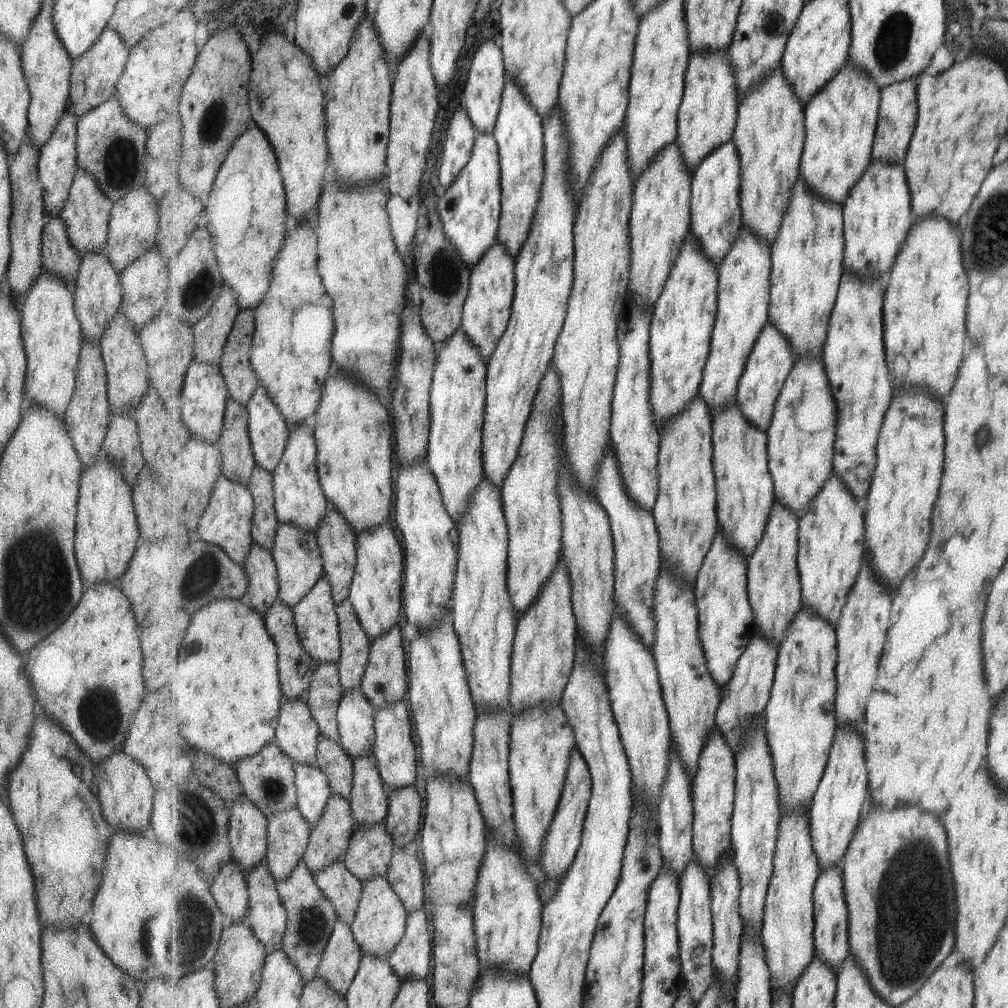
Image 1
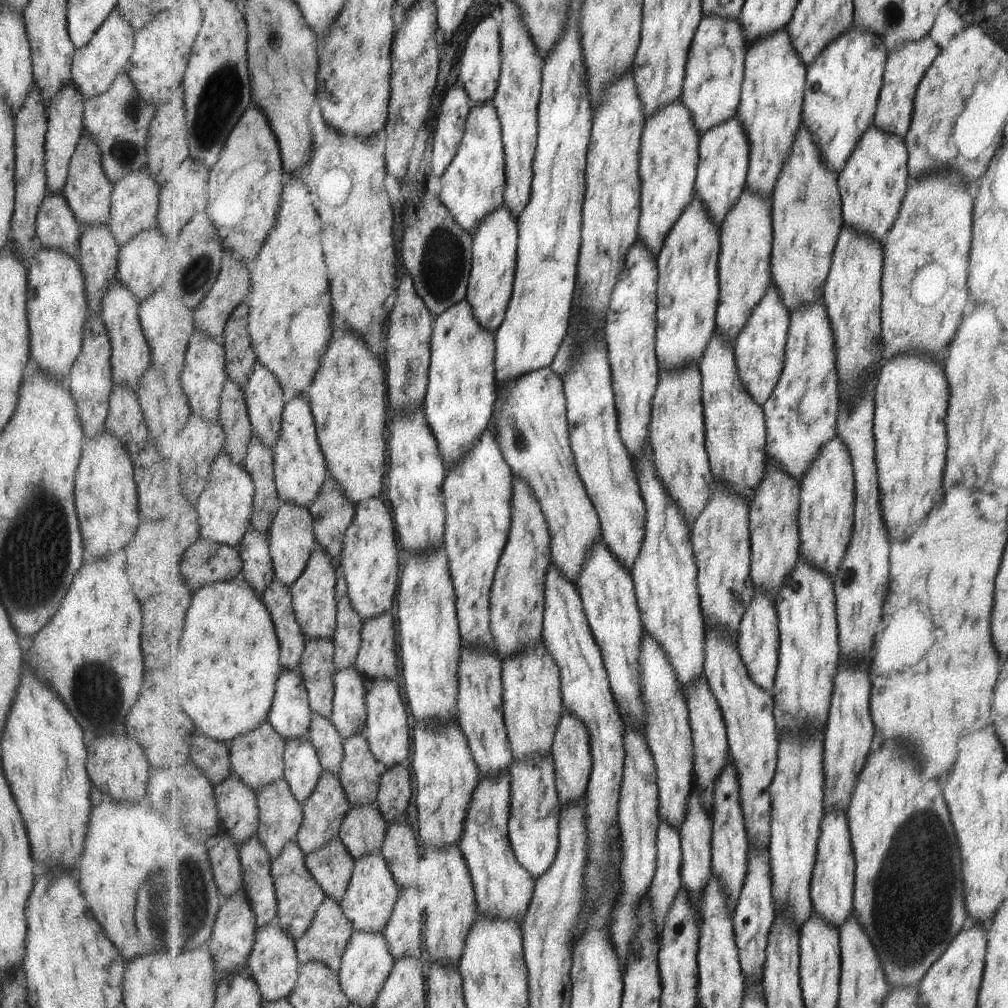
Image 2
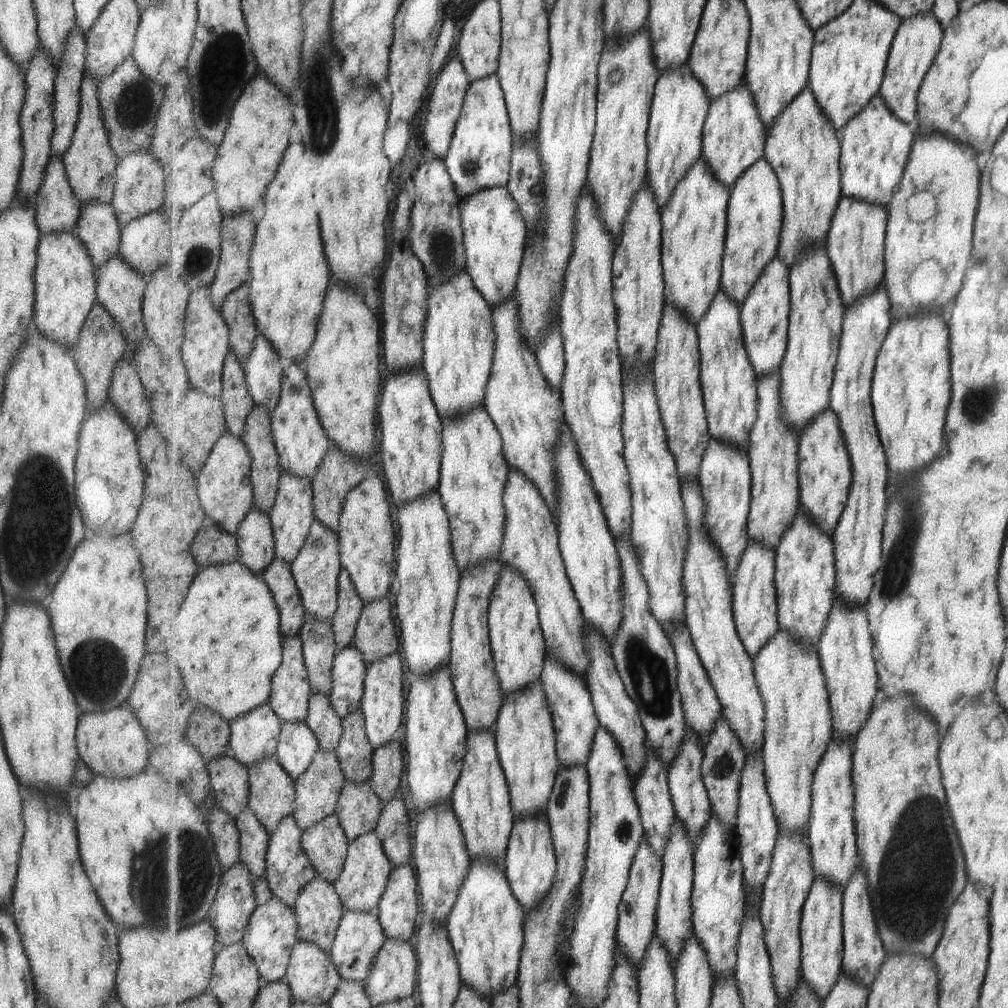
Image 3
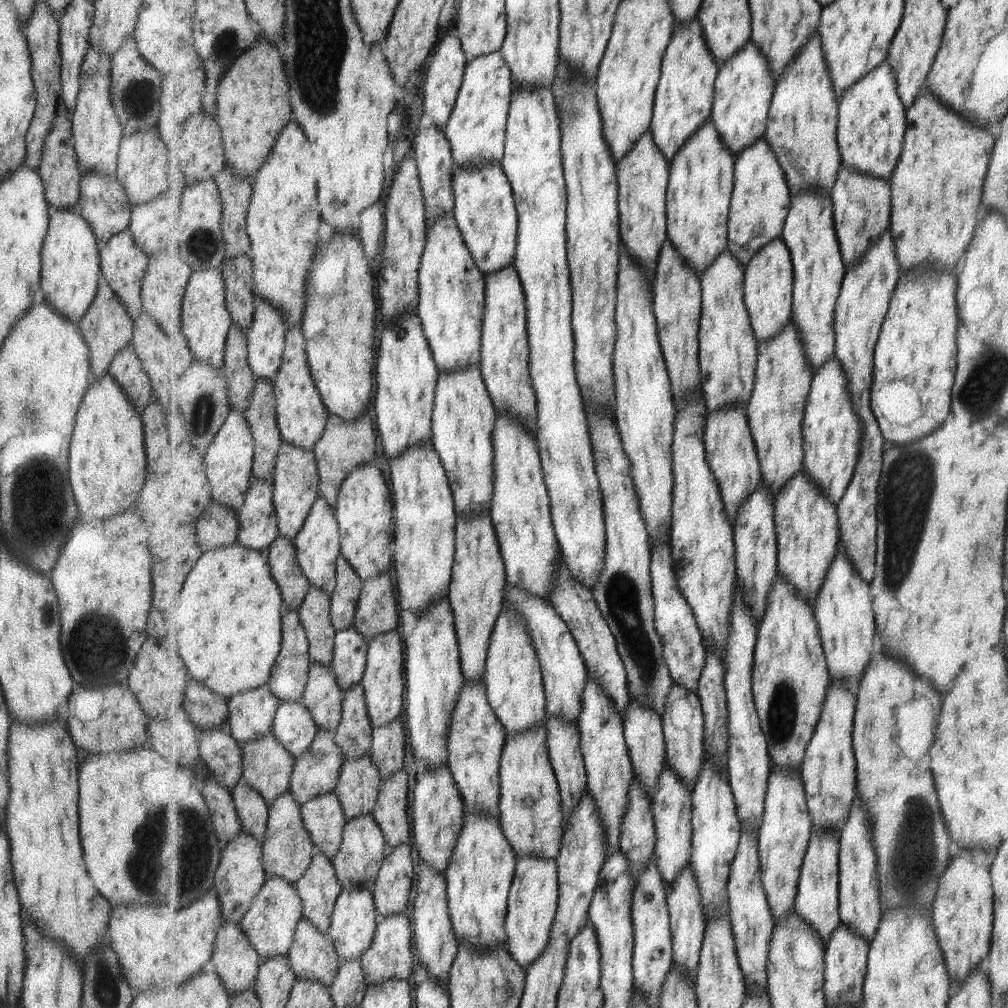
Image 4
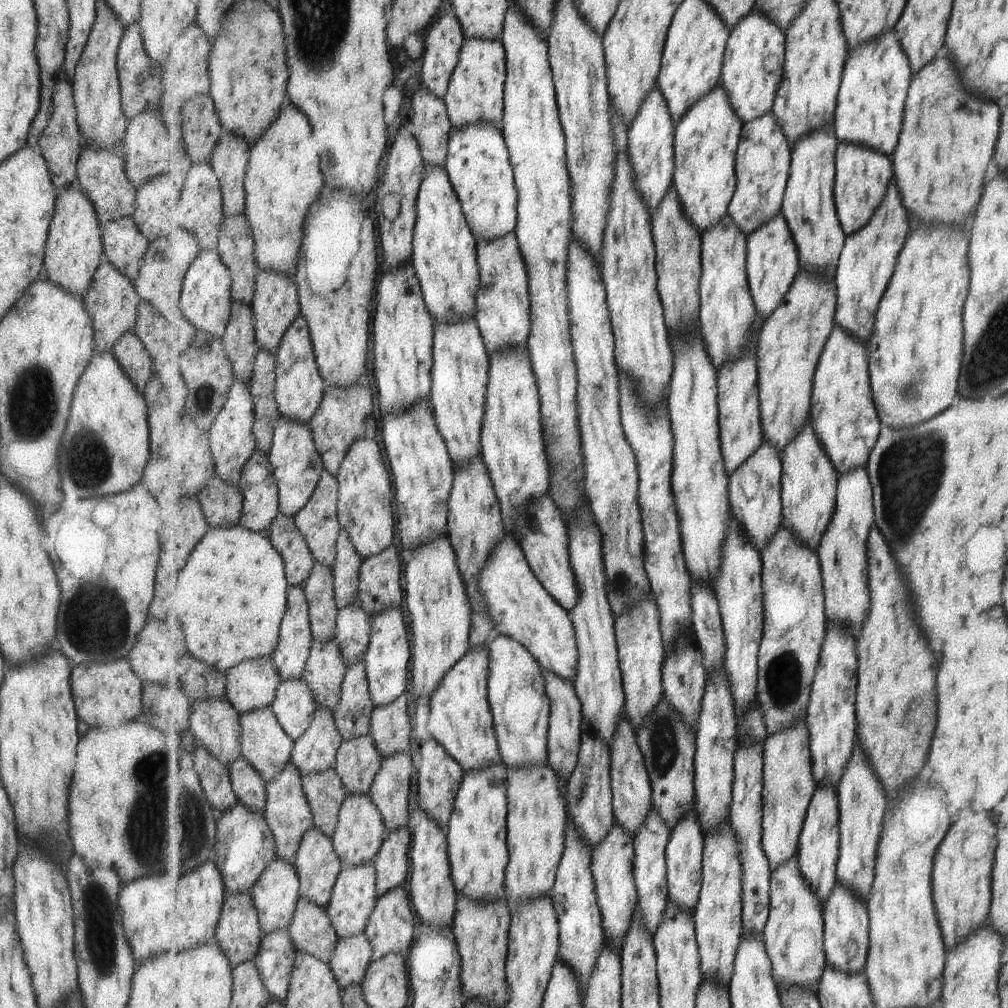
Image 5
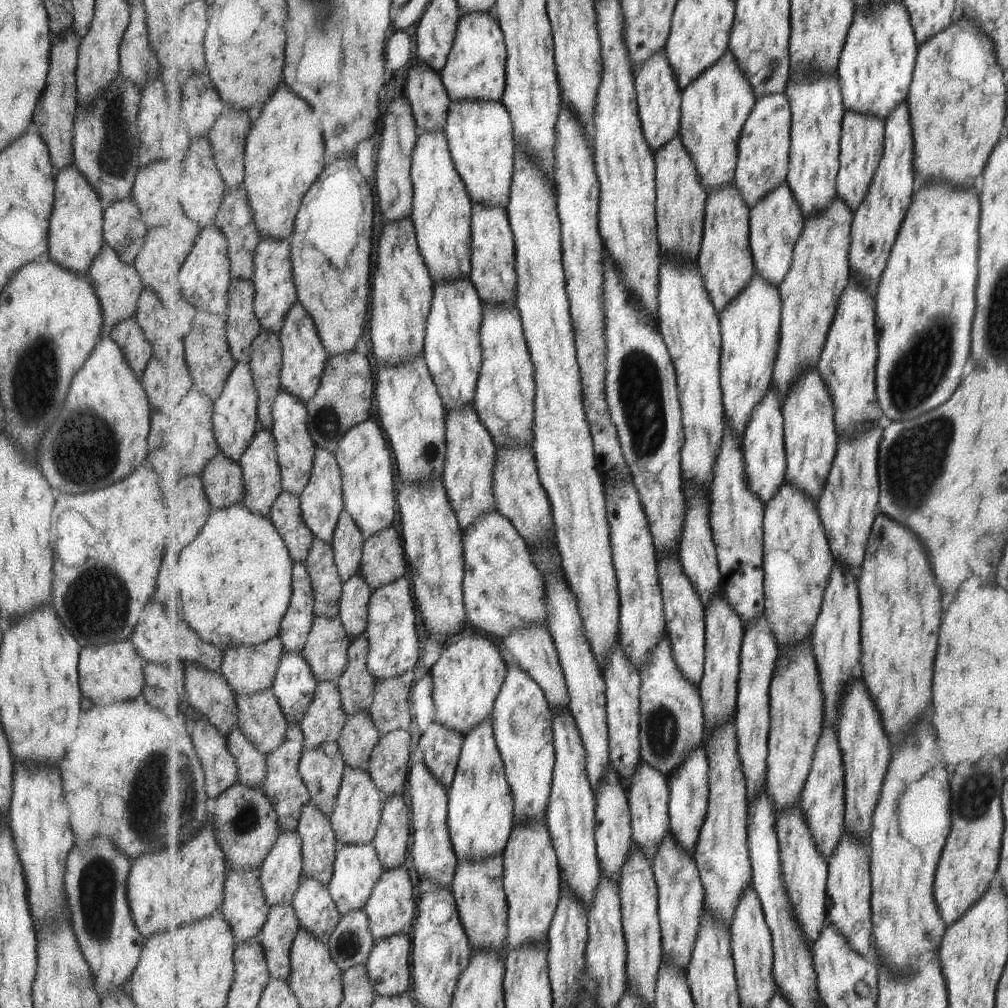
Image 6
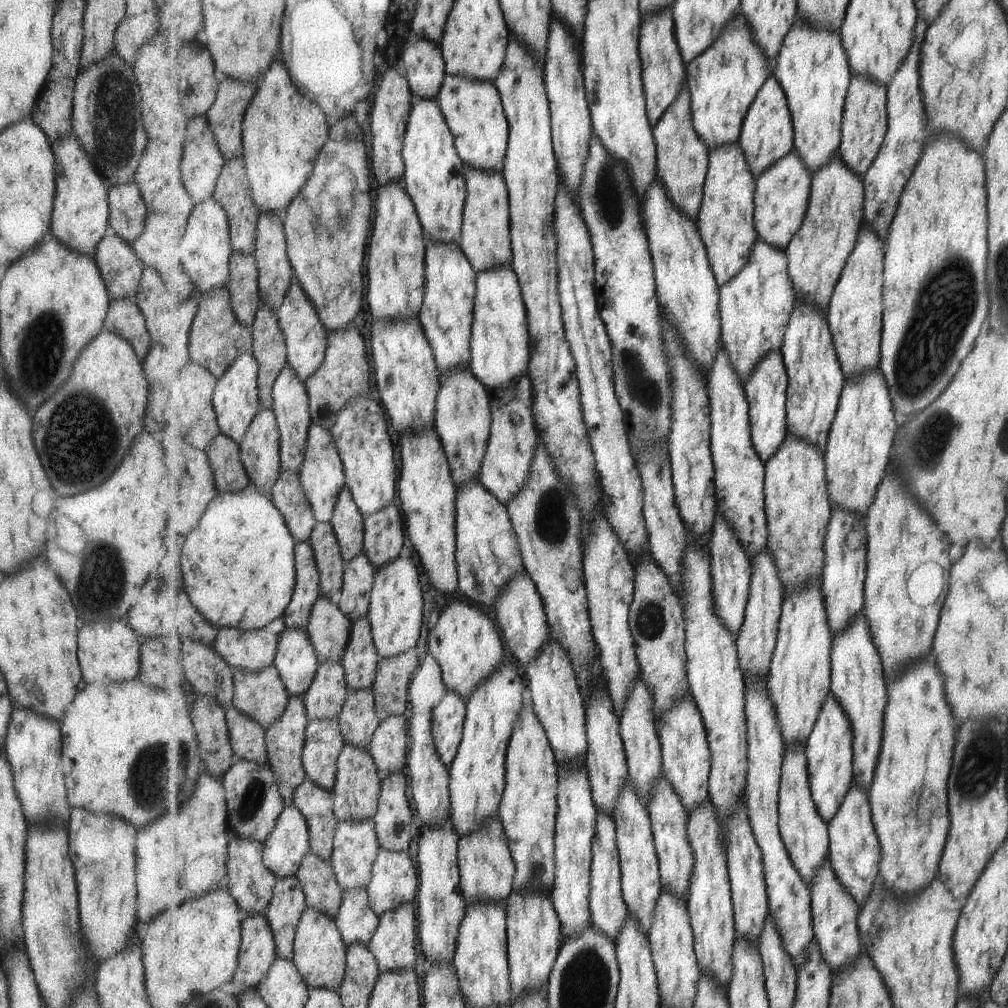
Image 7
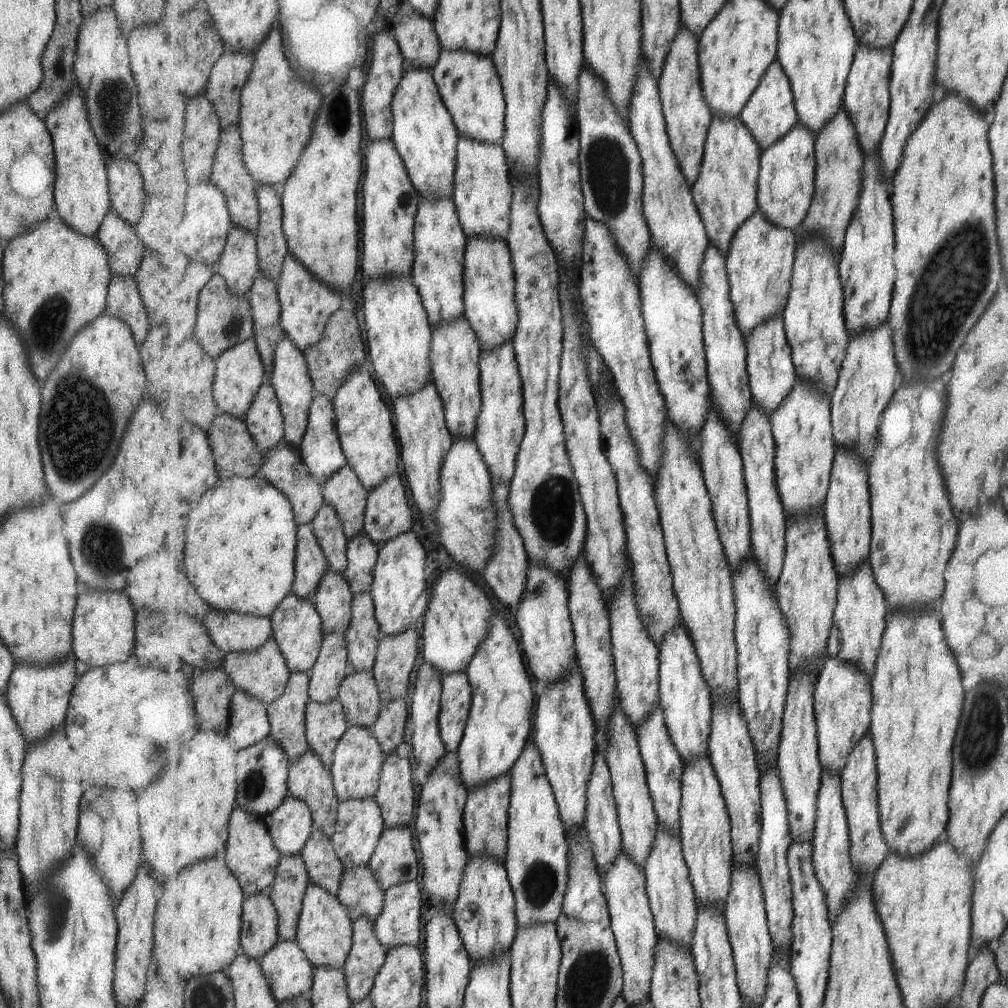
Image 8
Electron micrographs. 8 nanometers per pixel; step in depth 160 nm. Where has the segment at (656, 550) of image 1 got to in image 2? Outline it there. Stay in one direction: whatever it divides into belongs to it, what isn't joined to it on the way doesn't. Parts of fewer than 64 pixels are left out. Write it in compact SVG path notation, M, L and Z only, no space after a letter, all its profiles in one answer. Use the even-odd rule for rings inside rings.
M591 324L584 327L582 332L578 333L578 345L580 350L574 361L574 366L563 379L575 460L591 502L594 503L594 507L598 511L598 518L602 524L602 540L619 559L619 562L622 562L627 570L632 571L646 542L647 509L638 483L635 462L631 458L630 451L626 447L626 443L623 442L619 430L619 415L610 365L610 350L606 341L606 328L598 327L598 330L595 331Z

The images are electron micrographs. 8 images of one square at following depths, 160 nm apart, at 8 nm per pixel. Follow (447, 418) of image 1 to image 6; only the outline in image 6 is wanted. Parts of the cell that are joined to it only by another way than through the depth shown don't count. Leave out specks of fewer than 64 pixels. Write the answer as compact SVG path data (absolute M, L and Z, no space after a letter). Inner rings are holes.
M419 133L418 144L414 150L413 166L411 169L414 182L414 210L410 218L414 222L416 237L423 260L430 270L434 284L469 279L473 270L472 264L472 215L473 202L467 192L465 183L456 169L450 153L448 138L445 133Z

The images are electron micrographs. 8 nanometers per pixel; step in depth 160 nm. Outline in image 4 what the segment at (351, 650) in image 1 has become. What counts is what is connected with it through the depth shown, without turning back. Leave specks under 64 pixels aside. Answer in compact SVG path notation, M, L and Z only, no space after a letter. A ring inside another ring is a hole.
M341 556L336 566L335 592L331 596L332 621L336 632L350 629L356 621L364 582L351 563Z

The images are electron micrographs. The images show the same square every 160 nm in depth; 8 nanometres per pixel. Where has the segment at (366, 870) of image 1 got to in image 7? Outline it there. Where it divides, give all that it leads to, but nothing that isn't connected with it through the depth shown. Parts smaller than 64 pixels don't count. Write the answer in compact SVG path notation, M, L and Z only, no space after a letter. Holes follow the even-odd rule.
M374 691L351 692L337 721L347 745L369 750L372 738L381 723L376 711Z

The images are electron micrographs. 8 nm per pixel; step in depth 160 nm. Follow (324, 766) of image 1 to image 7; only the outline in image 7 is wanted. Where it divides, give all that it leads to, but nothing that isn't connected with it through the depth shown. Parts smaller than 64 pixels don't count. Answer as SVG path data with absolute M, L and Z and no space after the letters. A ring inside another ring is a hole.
M319 597L307 628L321 663L341 663L350 644L351 620L332 599Z

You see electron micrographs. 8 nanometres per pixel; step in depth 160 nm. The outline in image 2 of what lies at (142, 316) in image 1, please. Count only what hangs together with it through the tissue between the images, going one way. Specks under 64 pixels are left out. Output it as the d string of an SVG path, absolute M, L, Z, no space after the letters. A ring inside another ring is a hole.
M157 228L138 232L129 242L118 248L115 280L122 285L139 301L145 300L161 284L168 274L169 267L164 257L165 238Z

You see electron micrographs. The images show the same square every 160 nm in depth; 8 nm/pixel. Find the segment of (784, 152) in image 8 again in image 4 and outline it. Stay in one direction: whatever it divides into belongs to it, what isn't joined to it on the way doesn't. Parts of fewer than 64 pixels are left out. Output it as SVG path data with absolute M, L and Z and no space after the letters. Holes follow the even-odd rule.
M771 241L757 253L744 272L744 294L751 324L759 342L771 341L793 320L795 273L792 256L786 242Z

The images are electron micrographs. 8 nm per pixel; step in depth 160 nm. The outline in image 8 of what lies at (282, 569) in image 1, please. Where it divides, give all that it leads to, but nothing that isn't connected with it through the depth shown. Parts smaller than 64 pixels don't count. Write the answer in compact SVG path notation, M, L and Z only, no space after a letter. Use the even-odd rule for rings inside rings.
M287 336L278 344L274 356L274 369L269 378L278 396L282 413L286 436L284 442L301 450L302 440L306 436L310 420L310 408L314 404L314 382L310 377L310 370L305 354L295 346L295 343Z

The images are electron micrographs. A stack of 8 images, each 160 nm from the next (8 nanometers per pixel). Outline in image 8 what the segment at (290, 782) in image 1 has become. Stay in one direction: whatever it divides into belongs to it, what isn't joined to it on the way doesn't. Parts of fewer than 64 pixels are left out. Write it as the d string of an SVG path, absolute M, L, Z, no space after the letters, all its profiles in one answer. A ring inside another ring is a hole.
M211 610L203 620L213 642L227 654L256 651L273 638L271 618Z

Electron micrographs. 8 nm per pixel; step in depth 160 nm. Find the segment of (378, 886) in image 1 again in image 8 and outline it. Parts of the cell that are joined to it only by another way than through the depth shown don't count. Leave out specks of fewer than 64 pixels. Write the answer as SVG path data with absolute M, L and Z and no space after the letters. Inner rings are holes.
M349 727L334 752L334 765L330 768L335 792L341 803L353 799L375 799L379 790L382 770L387 756L381 750L379 741L366 727Z

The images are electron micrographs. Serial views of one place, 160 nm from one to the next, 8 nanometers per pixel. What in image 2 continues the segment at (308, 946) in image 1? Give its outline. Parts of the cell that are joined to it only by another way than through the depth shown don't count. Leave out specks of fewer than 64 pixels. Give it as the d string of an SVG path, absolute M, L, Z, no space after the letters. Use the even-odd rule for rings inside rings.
M297 842L287 845L282 856L272 860L272 875L274 876L279 903L277 922L297 942L306 936L311 925L314 924L319 907L328 896L307 868L306 854Z

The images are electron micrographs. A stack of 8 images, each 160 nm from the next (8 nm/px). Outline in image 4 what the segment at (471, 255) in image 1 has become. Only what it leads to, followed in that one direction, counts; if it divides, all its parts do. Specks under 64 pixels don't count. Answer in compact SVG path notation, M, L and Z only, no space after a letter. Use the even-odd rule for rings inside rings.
M501 51L469 61L462 90L444 133L450 142L457 168L485 168L488 163L501 163L506 154L506 134L510 104L515 86L510 66Z

